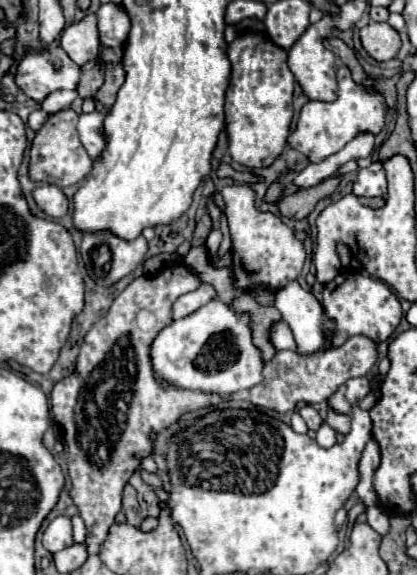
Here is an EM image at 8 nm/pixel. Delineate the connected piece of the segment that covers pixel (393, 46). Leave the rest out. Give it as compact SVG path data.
M369 23L361 29L361 43L375 61L389 61L401 47L399 33L389 23Z

